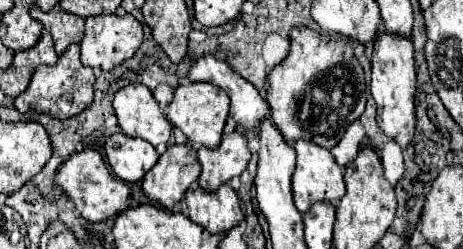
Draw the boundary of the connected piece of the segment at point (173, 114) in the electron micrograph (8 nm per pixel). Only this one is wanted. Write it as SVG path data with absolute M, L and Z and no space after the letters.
M189 83L183 87L177 87L173 93L173 101L169 103L165 111L167 119L183 131L183 135L193 143L193 145L203 145L203 147L217 147L223 135L225 119L229 115L229 97L223 93L223 89L211 85L211 83Z

